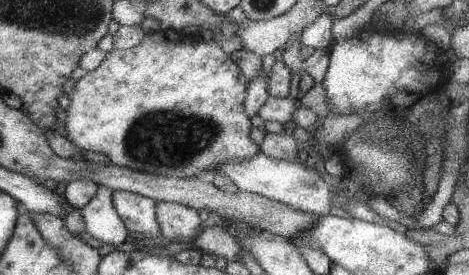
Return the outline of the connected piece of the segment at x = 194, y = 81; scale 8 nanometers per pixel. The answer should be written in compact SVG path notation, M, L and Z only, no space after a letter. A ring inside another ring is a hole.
M153 31L133 48L112 48L99 66L77 80L63 128L81 152L105 155L118 167L164 177L206 177L226 161L248 161L260 152L249 137L251 123L243 106L246 86L239 68L213 39L205 43L180 31Z

